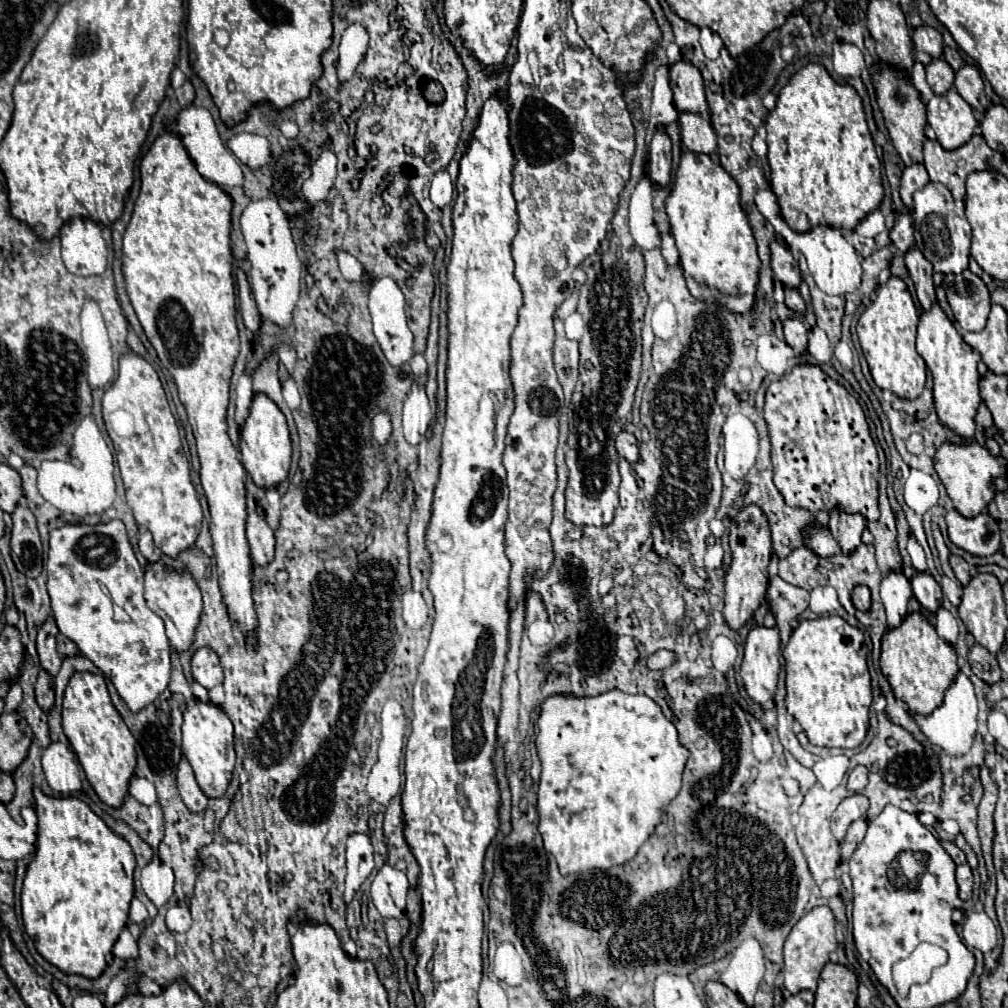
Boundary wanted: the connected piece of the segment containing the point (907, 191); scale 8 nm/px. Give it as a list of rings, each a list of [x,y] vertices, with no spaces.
[[[913,164],[903,172],[903,176],[901,176],[901,200],[907,208],[913,206],[913,194],[917,190],[921,190],[927,182],[929,182],[929,176],[927,176],[927,170],[923,164]]]

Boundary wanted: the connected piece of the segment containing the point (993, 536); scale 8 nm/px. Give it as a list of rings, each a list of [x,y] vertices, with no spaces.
[[[949,510],[947,516],[949,540],[969,552],[971,556],[991,556],[1001,548],[1001,534],[997,522],[987,514],[975,518],[963,518],[957,510]]]

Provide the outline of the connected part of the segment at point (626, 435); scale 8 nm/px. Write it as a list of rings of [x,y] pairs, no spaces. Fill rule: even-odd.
[[[621,432],[619,436],[617,436],[617,442],[615,442],[615,446],[617,446],[617,452],[627,460],[627,462],[639,462],[641,458],[639,458],[639,440],[631,434],[631,432]]]

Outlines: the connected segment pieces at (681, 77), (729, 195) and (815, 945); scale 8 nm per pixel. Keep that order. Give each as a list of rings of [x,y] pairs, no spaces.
[[[681,60],[669,68],[669,78],[675,98],[675,108],[679,112],[691,112],[703,116],[709,114],[703,90],[703,78],[695,66],[691,66],[687,60]]]
[[[683,152],[675,174],[675,190],[665,200],[665,212],[691,294],[703,302],[709,296],[721,294],[727,298],[727,302],[721,302],[727,310],[735,314],[751,312],[761,260],[749,220],[739,204],[739,188],[725,168],[711,156]]]
[[[817,906],[807,912],[789,932],[785,946],[783,946],[783,974],[785,974],[785,988],[789,994],[799,994],[801,990],[815,992],[817,978],[823,966],[829,960],[829,952],[837,948],[835,940],[835,916],[829,906]]]

